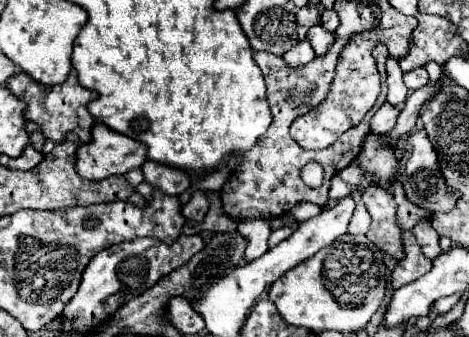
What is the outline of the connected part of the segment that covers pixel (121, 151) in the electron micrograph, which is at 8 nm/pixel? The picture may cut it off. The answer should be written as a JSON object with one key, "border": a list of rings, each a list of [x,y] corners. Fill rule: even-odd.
{"border":[[[94,123],[92,141],[78,147],[76,171],[84,179],[106,179],[110,175],[124,175],[130,169],[138,169],[138,167],[142,167],[144,161],[146,161],[146,147],[142,143],[128,139],[122,133],[116,133],[102,123]]]}

